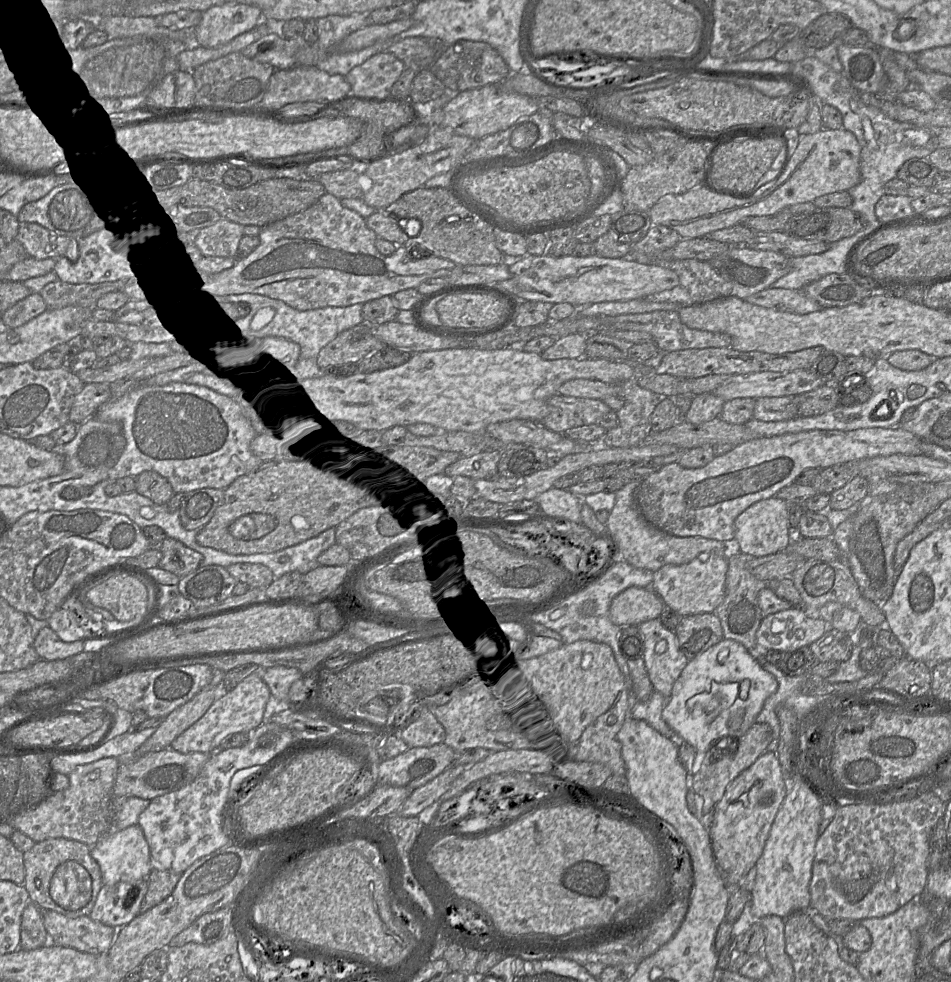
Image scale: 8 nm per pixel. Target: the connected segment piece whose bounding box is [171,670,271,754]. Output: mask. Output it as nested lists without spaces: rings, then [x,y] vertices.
[[[262,670],[244,678],[236,687],[216,699],[206,713],[171,743],[179,753],[214,753],[229,735],[255,730],[264,723],[264,713],[271,696],[269,687],[262,679]]]

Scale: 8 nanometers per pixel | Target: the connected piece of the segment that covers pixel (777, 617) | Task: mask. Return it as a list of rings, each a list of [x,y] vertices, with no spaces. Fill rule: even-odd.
[[[792,606],[764,617],[756,633],[759,650],[781,652],[810,646],[829,629],[821,618],[809,616],[801,607]]]

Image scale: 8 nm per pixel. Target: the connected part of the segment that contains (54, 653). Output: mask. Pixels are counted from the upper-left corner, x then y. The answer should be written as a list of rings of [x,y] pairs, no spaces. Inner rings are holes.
[[[48,625],[39,630],[35,637],[34,646],[40,657],[45,660],[59,660],[84,651],[84,640],[67,642]]]

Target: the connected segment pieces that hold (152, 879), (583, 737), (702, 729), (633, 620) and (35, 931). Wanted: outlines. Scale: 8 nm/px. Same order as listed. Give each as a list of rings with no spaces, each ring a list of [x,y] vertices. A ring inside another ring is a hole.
[[[152,867],[147,877],[147,892],[141,902],[140,913],[164,901],[172,894],[182,873]]]
[[[579,640],[573,643],[562,643],[559,648],[544,655],[517,659],[518,660],[513,664],[491,671],[482,680],[467,684],[458,690],[447,703],[436,707],[435,715],[446,731],[444,743],[456,752],[463,752],[477,747],[486,748],[491,752],[506,750],[517,746],[551,747],[560,754],[561,758],[592,758],[608,765],[612,773],[625,776],[626,765],[622,757],[621,743],[617,738],[617,734],[630,712],[632,694],[610,646],[590,640]]]
[[[724,638],[719,643],[713,645],[698,657],[689,660],[685,668],[682,670],[680,676],[675,681],[672,692],[669,698],[666,700],[666,705],[662,712],[664,721],[676,732],[679,740],[685,740],[689,742],[697,750],[697,764],[708,753],[711,747],[724,737],[731,737],[739,739],[742,737],[750,727],[756,722],[757,716],[761,712],[763,705],[768,697],[774,694],[778,689],[778,682],[776,678],[766,671],[758,662],[757,652],[751,652],[746,649],[742,644],[734,640]]]
[[[632,586],[613,598],[609,618],[619,627],[638,626],[659,618],[664,608],[661,599],[652,589]]]
[[[30,902],[24,909],[21,917],[20,948],[35,950],[46,946],[49,936],[44,927],[42,910]]]

